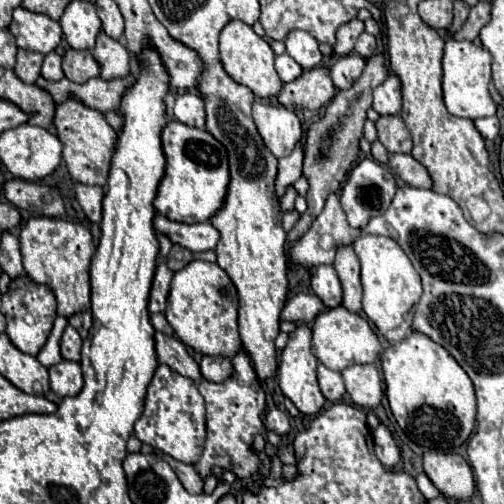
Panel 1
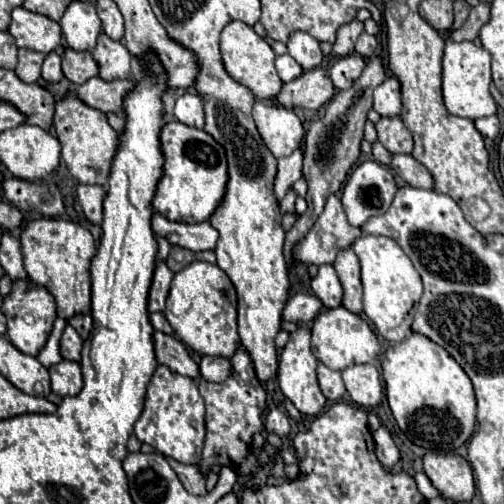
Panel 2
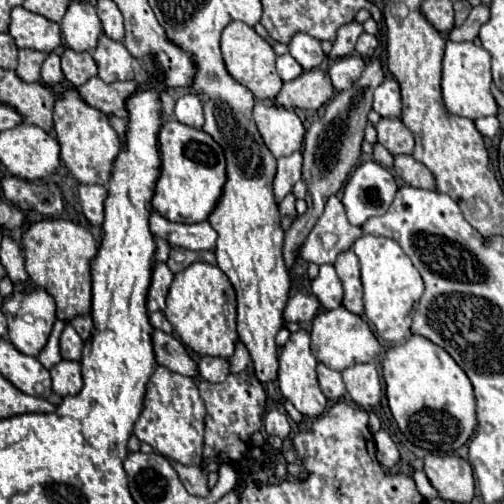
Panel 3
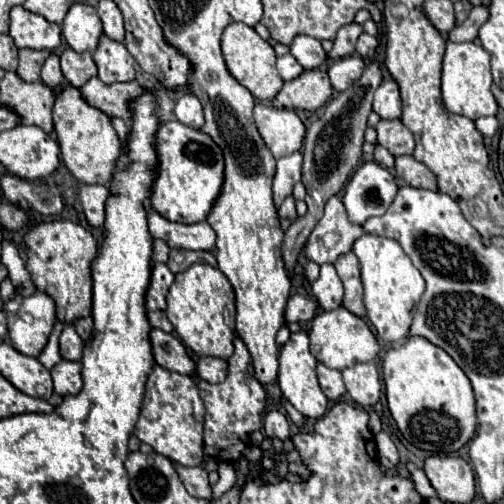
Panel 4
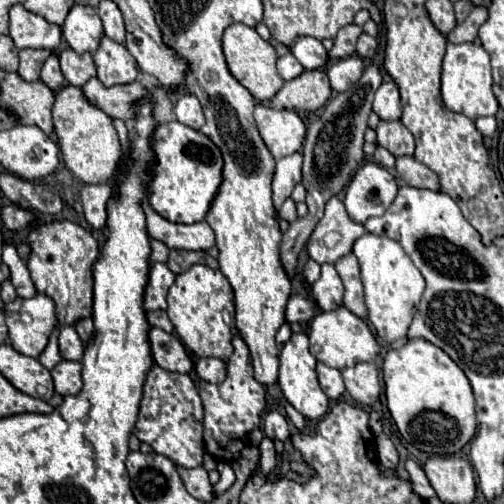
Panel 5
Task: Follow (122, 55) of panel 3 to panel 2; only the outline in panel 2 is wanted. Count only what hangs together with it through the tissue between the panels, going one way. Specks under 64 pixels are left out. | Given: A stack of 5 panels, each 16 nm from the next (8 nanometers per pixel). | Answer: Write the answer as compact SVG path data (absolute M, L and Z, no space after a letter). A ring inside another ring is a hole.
M104 32L98 36L96 48L92 52L94 60L100 66L100 78L110 82L110 80L124 80L132 76L132 56L126 50L124 44L120 44L118 40L108 38Z

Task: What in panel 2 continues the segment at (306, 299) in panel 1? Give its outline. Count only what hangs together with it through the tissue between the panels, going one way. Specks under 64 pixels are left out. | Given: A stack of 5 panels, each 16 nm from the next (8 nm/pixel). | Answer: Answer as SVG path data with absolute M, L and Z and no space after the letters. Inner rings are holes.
M296 294L282 310L282 320L288 322L312 322L322 310L322 302L314 294Z

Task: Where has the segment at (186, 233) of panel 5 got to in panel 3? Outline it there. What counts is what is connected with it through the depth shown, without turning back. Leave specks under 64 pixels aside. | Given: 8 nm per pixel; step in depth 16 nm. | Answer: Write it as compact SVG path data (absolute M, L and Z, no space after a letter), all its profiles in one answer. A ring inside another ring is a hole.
M152 212L150 228L154 236L160 236L170 242L170 246L180 246L186 250L214 250L216 248L216 230L208 222L196 224L178 224L170 222L158 212Z

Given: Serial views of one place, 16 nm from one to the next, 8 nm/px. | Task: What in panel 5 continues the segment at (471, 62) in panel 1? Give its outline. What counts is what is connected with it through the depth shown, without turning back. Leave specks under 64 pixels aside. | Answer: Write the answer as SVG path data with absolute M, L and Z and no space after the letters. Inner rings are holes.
M448 42L444 64L442 64L442 100L448 110L476 120L480 116L494 116L498 112L498 102L492 94L492 72L488 52L474 44L452 44Z

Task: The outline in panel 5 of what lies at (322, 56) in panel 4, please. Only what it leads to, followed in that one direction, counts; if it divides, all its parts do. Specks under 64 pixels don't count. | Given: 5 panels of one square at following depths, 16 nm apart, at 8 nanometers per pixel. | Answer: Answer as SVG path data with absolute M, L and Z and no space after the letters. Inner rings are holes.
M298 36L290 46L290 52L304 66L304 70L316 70L328 62L328 52L322 42L312 36Z

